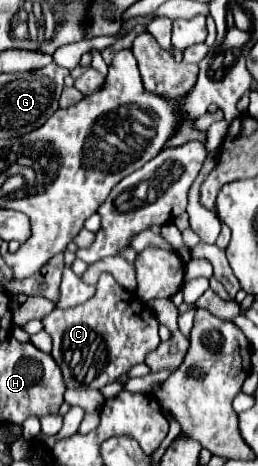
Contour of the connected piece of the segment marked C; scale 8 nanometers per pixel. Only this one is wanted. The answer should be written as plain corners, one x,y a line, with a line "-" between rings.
103,272
97,282
97,294
73,308
55,308
43,318
45,332
53,338
51,356
59,364
67,388
95,388
115,382
131,366
145,360
149,350
159,346
159,320
153,310
137,298
137,294
123,290
109,272

